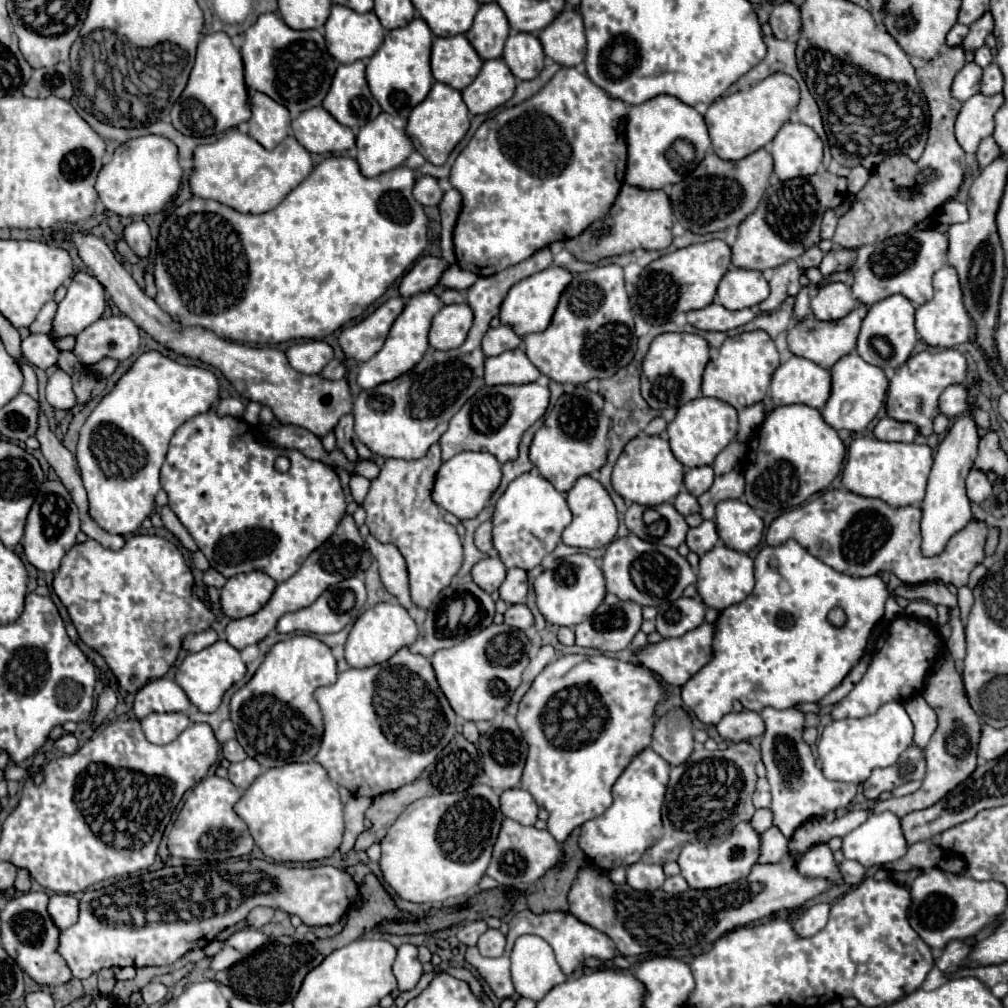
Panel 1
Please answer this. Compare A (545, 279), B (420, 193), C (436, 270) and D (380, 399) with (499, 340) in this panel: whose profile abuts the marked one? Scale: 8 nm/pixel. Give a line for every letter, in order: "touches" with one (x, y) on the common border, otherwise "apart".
A: touches (512, 329)
B: apart
C: apart
D: touches (481, 343)

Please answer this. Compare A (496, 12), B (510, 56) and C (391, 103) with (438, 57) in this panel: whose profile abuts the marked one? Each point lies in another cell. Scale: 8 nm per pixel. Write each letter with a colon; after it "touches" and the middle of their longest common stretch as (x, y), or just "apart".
A: touches (473, 48)
B: apart
C: touches (430, 59)

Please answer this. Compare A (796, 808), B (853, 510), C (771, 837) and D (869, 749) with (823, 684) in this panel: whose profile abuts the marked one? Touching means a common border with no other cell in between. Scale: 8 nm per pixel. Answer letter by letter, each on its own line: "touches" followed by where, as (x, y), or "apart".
A: touches (775, 707)
B: touches (820, 559)
C: apart
D: apart

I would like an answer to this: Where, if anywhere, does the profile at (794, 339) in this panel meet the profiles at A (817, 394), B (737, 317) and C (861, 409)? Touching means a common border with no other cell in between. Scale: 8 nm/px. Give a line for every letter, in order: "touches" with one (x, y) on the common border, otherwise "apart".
A: touches (814, 362)
B: apart
C: touches (841, 357)

